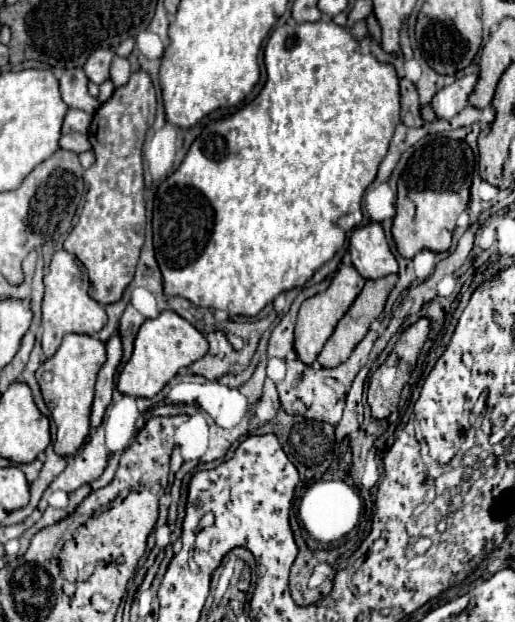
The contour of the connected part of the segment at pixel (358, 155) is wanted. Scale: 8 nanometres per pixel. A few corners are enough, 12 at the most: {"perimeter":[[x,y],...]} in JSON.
{"perimeter":[[288,22],[154,200],[164,294],[256,316],[362,220],[394,66]]}

